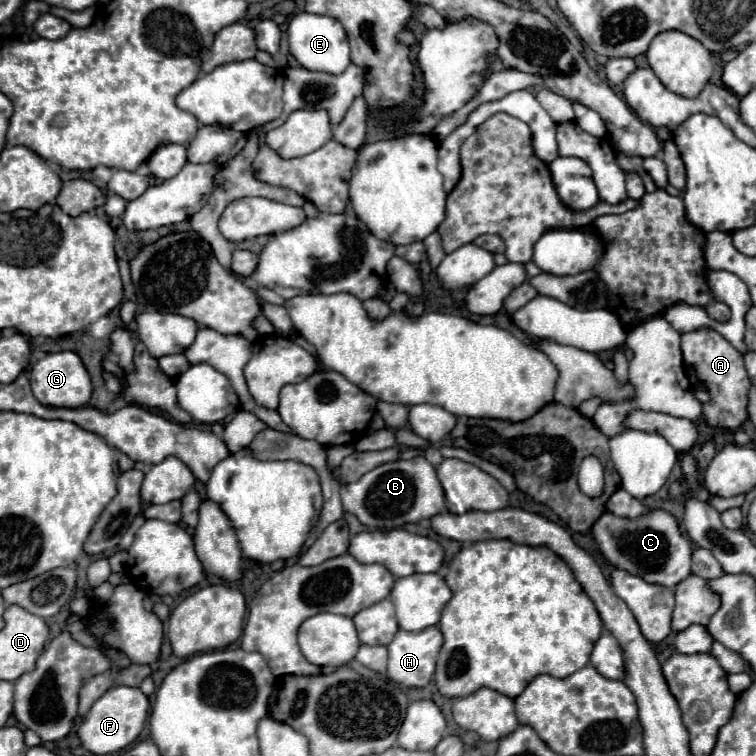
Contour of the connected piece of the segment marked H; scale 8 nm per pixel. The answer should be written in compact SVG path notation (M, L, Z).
M428 627L424 631L418 633L410 633L410 631L398 631L392 639L392 643L388 645L388 677L404 687L426 687L434 675L434 667L436 667L436 655L440 651L440 643L442 643L442 635L438 627Z

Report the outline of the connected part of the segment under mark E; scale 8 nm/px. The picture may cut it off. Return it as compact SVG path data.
M298 13L288 25L288 45L296 61L308 71L326 71L338 75L350 65L350 47L346 39L346 31L332 17Z

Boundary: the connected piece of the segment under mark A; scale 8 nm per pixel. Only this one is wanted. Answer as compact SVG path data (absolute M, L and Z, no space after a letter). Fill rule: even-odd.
M702 327L682 335L682 355L684 363L696 371L696 377L706 385L710 393L710 401L702 405L704 423L714 429L742 429L742 425L748 421L746 405L748 389L752 385L744 367L742 353L736 351L718 331Z

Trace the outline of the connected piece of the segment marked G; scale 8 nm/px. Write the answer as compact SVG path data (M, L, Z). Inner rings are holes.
M72 351L48 353L44 359L34 363L30 369L30 385L32 385L34 397L42 405L50 405L50 407L82 407L88 403L92 393L90 375L82 365L80 357Z

